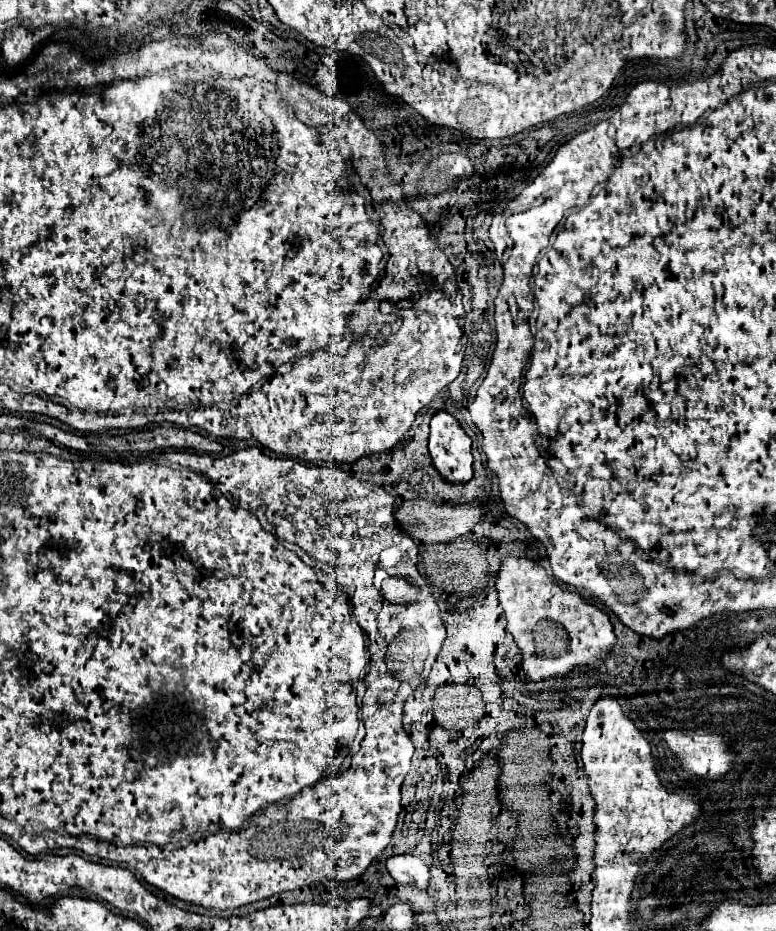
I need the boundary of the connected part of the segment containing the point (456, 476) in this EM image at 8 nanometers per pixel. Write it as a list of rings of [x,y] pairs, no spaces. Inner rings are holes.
[[[437,411],[431,419],[429,453],[437,471],[447,481],[467,483],[473,477],[471,439],[447,411]]]

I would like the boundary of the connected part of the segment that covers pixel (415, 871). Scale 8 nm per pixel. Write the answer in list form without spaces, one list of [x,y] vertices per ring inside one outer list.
[[[403,853],[389,857],[387,871],[399,885],[411,885],[417,889],[429,887],[429,867],[415,855]]]

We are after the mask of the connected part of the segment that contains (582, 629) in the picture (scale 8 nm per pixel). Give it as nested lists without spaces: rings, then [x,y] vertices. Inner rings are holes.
[[[505,557],[497,571],[497,595],[507,615],[507,627],[523,653],[523,669],[531,681],[565,677],[575,665],[603,657],[615,645],[613,625],[605,611],[585,601],[579,593],[563,591],[541,565],[529,557]],[[543,621],[543,627],[537,623]]]

